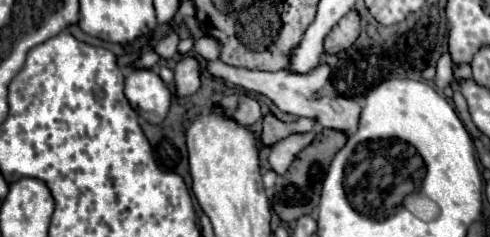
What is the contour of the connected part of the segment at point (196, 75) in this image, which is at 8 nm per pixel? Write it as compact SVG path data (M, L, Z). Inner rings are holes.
M184 55L174 67L176 91L178 91L180 97L188 97L188 95L196 93L198 87L200 87L200 69L202 69L202 65L194 57L192 57L192 61L190 61L188 55Z

